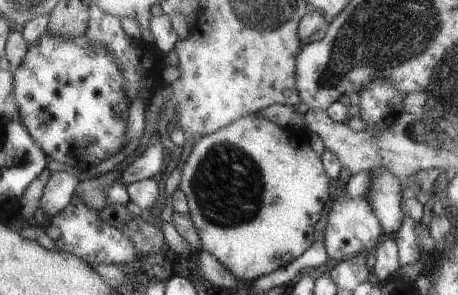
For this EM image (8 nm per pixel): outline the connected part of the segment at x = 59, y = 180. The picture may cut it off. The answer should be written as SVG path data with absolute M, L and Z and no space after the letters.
M65 171L53 173L44 188L38 208L52 219L60 214L74 198L74 192L83 178Z

